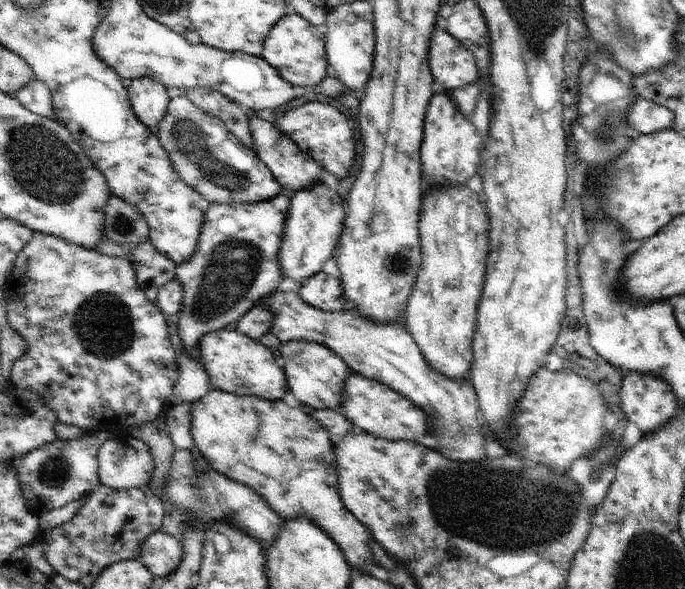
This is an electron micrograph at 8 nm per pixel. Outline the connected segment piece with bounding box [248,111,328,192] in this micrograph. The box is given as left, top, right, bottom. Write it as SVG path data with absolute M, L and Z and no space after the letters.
M255 111L252 117L248 117L248 124L250 124L256 154L270 169L277 182L282 184L283 188L290 188L290 190L298 192L302 188L312 188L316 182L324 181L328 174L327 170L318 166L313 158L310 158L306 152L298 148L291 137L282 132L275 122L262 118L262 112Z

